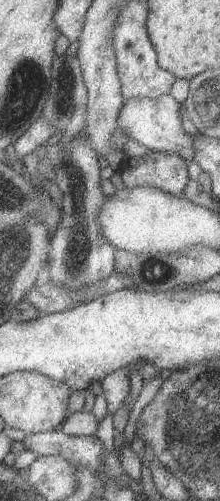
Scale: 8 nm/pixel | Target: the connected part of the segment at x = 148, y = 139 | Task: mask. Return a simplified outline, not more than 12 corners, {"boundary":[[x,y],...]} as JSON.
{"boundary":[[170,93],[126,100],[117,124],[150,151],[195,160],[182,106]]}

